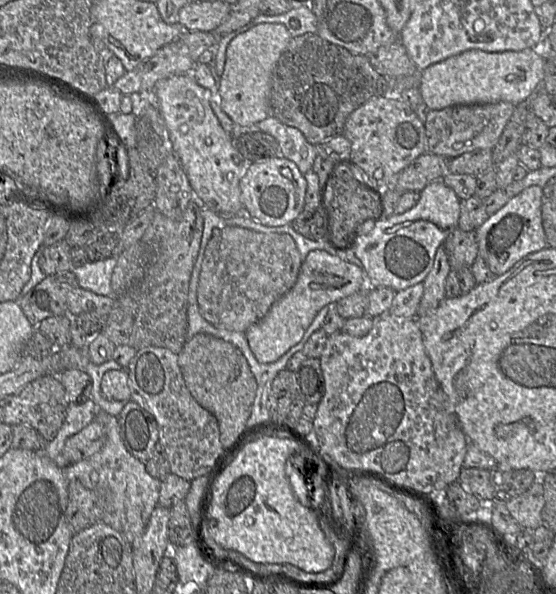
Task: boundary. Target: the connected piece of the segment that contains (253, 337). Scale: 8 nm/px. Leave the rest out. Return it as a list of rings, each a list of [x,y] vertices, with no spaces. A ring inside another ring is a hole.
[[[324,250],[310,251],[299,269],[293,287],[278,299],[268,313],[245,332],[249,346],[258,362],[273,363],[303,337],[316,314],[328,304],[336,304],[366,286],[362,268]]]

